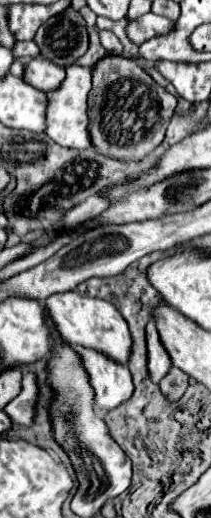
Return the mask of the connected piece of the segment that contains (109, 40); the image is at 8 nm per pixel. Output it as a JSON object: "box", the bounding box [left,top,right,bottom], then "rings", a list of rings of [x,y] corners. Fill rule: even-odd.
{"box":[100,31,122,55],"rings":[[[100,31],[100,43],[104,45],[106,51],[114,51],[114,55],[122,53],[122,45],[112,31]]]}

